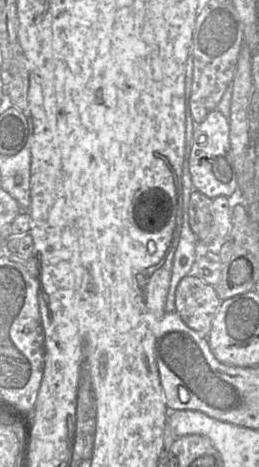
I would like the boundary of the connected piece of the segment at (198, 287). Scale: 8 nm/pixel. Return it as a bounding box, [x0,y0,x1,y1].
[175,274,220,337]

